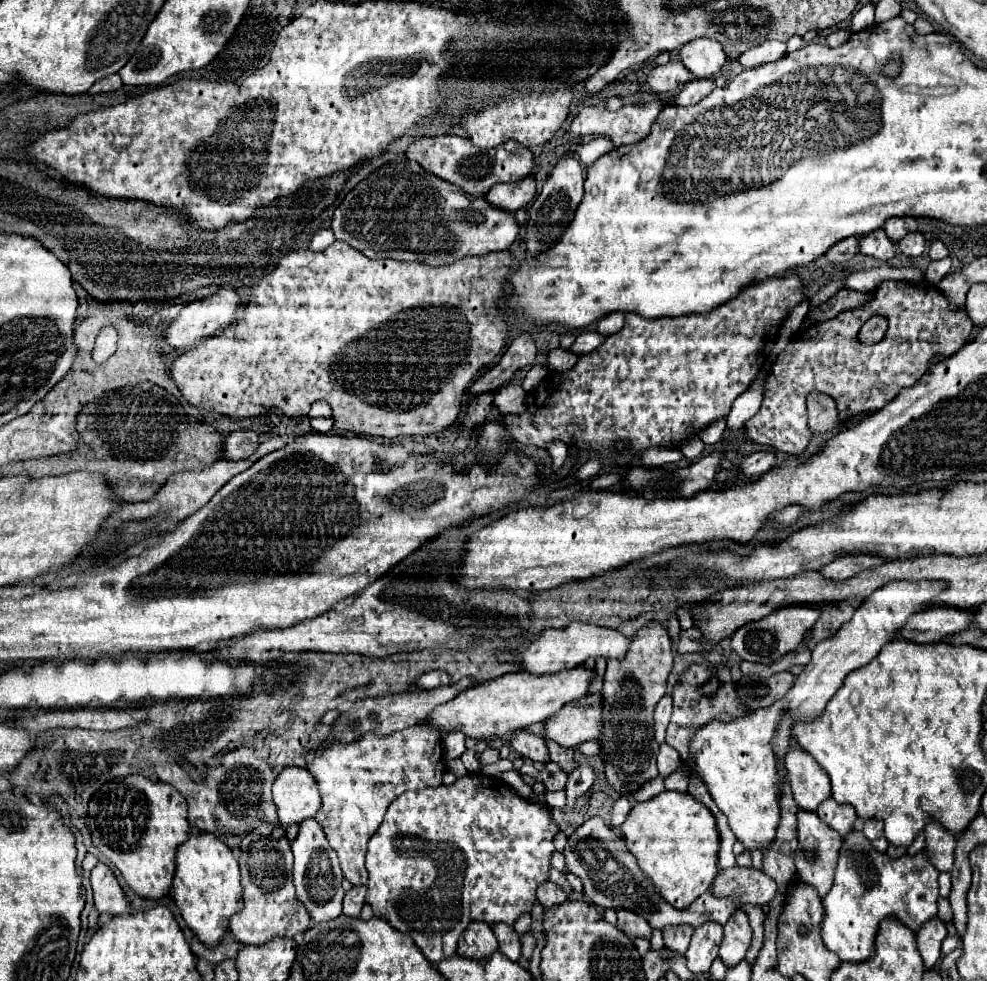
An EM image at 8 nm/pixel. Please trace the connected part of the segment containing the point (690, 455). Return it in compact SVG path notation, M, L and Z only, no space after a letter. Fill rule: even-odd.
M694 436L694 438L690 438L688 442L684 442L684 446L682 446L680 450L682 450L682 454L684 454L688 460L696 460L696 458L700 458L700 454L702 454L702 450L704 450L704 442L702 442L698 436Z

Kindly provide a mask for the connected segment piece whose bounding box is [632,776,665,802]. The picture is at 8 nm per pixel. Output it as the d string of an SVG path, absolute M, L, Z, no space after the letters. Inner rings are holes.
M656 776L654 780L646 782L646 786L644 786L642 790L634 792L632 796L634 796L634 802L640 802L640 800L648 800L648 798L652 798L652 796L660 794L662 790L665 790L664 779L662 778L662 776Z

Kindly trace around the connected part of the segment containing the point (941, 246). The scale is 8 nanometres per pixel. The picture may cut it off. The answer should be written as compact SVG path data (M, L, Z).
M930 238L930 250L928 250L928 256L932 258L932 260L942 260L944 256L948 256L948 248L946 248L946 244L942 242L942 240L938 240L938 238Z

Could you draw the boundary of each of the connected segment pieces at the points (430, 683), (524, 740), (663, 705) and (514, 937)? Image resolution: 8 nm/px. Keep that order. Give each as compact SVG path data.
M432 670L432 672L422 674L422 678L418 678L418 682L414 682L414 688L416 690L430 690L430 688L436 688L436 686L446 686L450 682L452 682L450 674L440 672L440 670Z
M516 730L512 732L512 738L510 738L510 746L524 758L530 758L530 760L538 760L538 762L548 762L548 750L546 750L546 744L544 744L544 738L538 736L538 734L532 734L530 730Z
M664 696L654 708L654 736L658 744L665 742L670 714L672 714L672 696Z
M504 922L494 924L492 928L494 928L494 934L496 934L498 944L500 944L498 950L502 954L506 954L510 960L516 962L520 958L520 938L518 938L518 932L510 924L504 924Z

